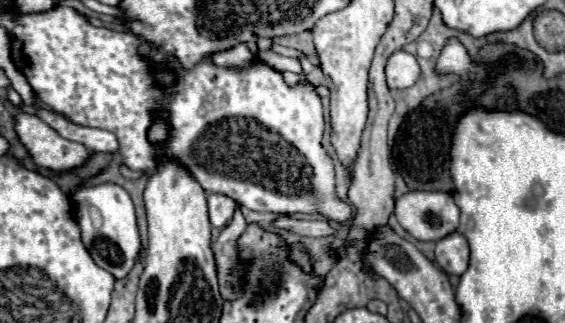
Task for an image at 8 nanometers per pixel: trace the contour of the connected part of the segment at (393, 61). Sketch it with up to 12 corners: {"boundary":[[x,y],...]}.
{"boundary":[[396,51],[388,59],[390,89],[408,89],[420,77],[414,55]]}

